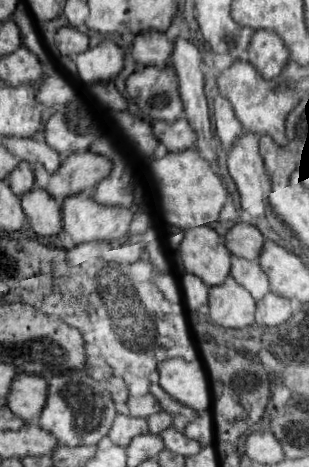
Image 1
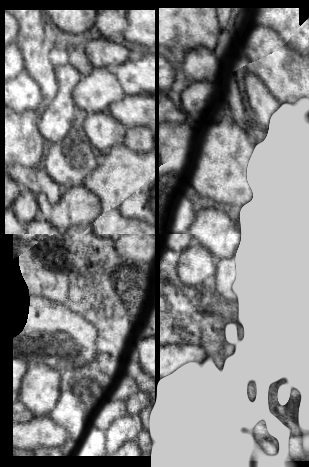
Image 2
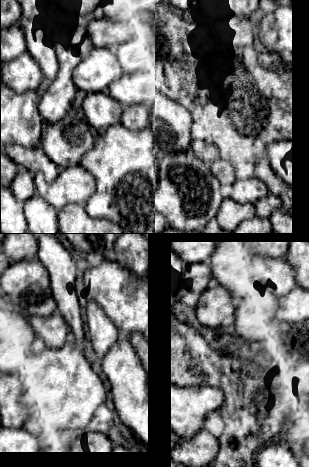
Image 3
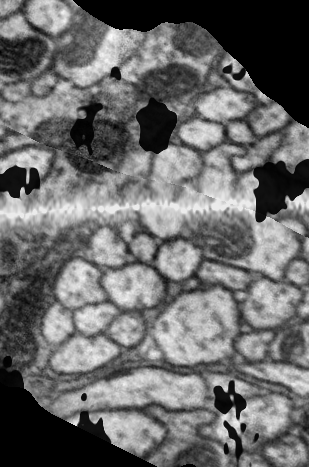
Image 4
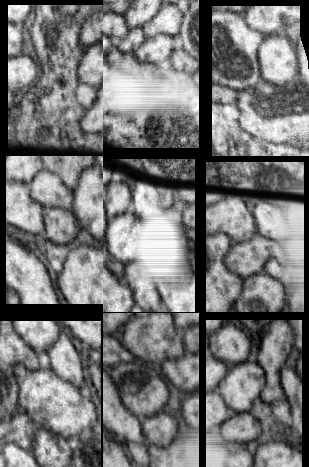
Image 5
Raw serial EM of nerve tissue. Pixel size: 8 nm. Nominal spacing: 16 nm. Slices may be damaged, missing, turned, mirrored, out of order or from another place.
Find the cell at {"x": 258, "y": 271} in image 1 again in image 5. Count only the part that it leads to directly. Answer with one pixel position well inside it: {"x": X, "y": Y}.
{"x": 45, "y": 188}

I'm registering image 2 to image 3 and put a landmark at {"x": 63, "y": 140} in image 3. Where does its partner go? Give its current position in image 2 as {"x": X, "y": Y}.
{"x": 66, "y": 161}

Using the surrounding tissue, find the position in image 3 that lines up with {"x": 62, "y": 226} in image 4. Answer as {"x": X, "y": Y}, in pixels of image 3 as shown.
{"x": 217, "y": 357}

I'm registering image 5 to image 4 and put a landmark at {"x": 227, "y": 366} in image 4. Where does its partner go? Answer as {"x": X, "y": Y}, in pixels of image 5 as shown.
{"x": 83, "y": 350}

